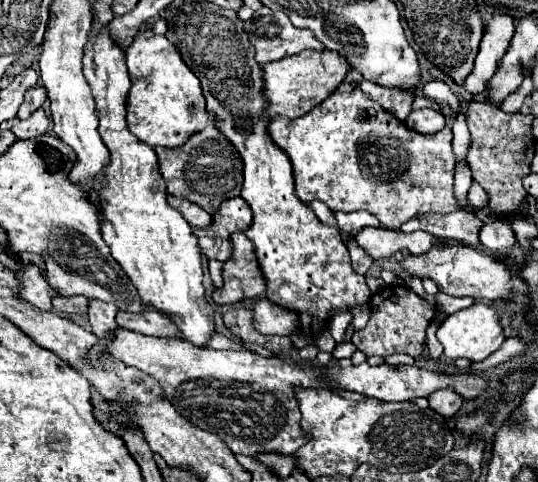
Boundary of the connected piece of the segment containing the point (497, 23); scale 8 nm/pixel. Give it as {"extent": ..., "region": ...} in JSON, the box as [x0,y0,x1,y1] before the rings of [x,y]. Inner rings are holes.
{"extent":[464,16,516,98],"region":[[[492,16],[488,20],[484,38],[480,42],[480,52],[476,56],[474,70],[464,82],[466,92],[472,94],[474,98],[486,90],[490,78],[494,76],[494,72],[498,68],[500,58],[508,50],[514,30],[516,30],[516,24],[514,24],[512,16]]]}

